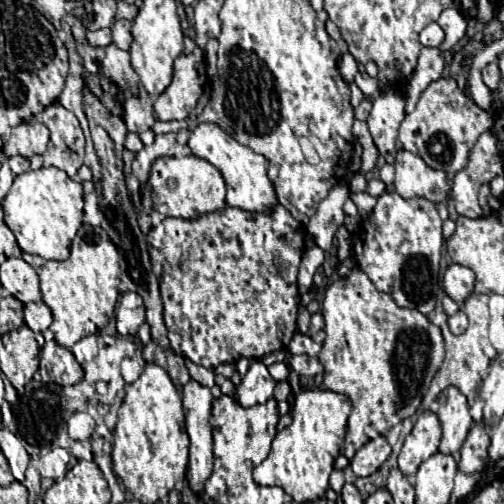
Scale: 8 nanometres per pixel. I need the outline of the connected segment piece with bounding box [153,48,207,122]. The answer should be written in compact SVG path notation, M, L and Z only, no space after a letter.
M195 48L191 54L181 54L173 66L173 80L153 102L155 120L185 120L207 82L205 54Z

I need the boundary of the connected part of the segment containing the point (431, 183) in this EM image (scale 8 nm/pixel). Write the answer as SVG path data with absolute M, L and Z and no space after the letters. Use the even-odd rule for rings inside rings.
M399 150L395 156L395 190L401 198L425 198L429 202L447 202L451 188L453 188L453 178L443 172L427 166L423 158Z

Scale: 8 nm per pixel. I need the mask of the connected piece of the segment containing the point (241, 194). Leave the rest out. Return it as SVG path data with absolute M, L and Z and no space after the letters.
M209 122L199 124L191 132L189 148L195 156L205 158L223 174L225 184L227 184L227 204L229 206L249 210L249 212L269 212L271 206L275 206L277 198L275 198L271 180L267 178L267 160L255 154L251 148L241 146L235 138L231 138L217 124L209 124Z

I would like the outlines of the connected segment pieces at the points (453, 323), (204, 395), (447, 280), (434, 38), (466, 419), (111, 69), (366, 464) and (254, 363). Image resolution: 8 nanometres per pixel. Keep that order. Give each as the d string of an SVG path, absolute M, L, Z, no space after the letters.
M459 310L455 316L449 316L449 328L451 328L451 332L455 334L455 336L459 336L459 334L463 334L465 330L467 330L467 316Z
M189 382L183 386L185 428L191 438L187 482L195 496L203 494L203 486L213 470L213 434L211 434L211 390Z
M451 264L447 268L443 278L443 288L447 296L453 298L457 304L463 304L473 294L473 286L475 286L473 270L459 264Z
M437 22L427 24L427 26L423 28L423 32L419 34L419 42L421 42L423 46L433 46L433 48L437 48L443 40L445 40L445 32L443 32L443 28L441 28Z
M447 386L439 394L439 422L443 428L443 438L439 452L443 454L453 454L461 448L469 428L471 428L471 416L469 416L469 404L467 398L455 388Z
M109 44L105 48L101 68L105 78L115 78L115 82L127 82L127 90L139 90L139 76L131 68L129 52L123 52L115 44Z
M377 436L355 454L355 458L351 460L351 470L355 472L355 476L371 476L381 468L381 464L389 458L389 454L391 446L383 436Z
M251 360L251 366L249 366L247 374L243 376L241 384L235 390L237 402L243 408L265 404L273 396L275 384L277 382L269 376L267 366L261 360Z

